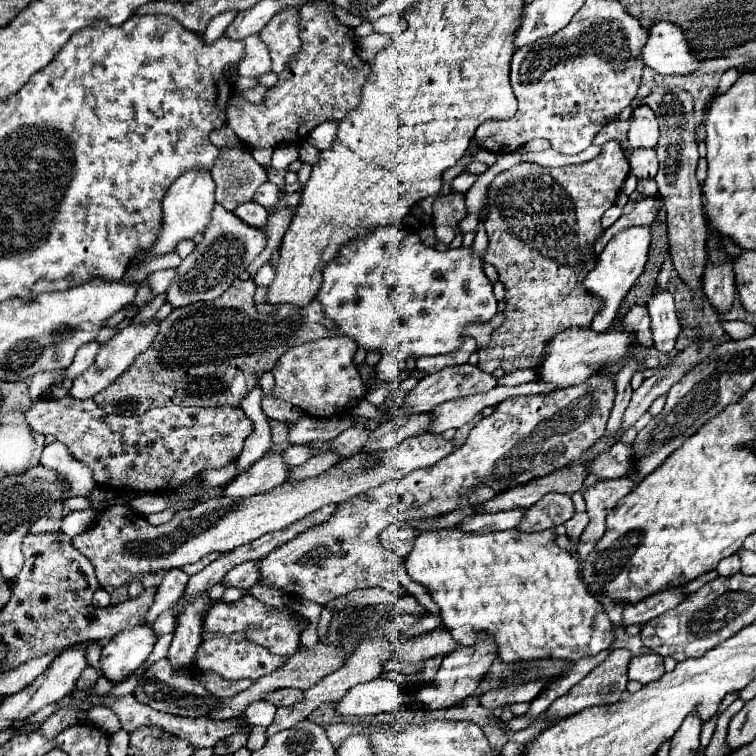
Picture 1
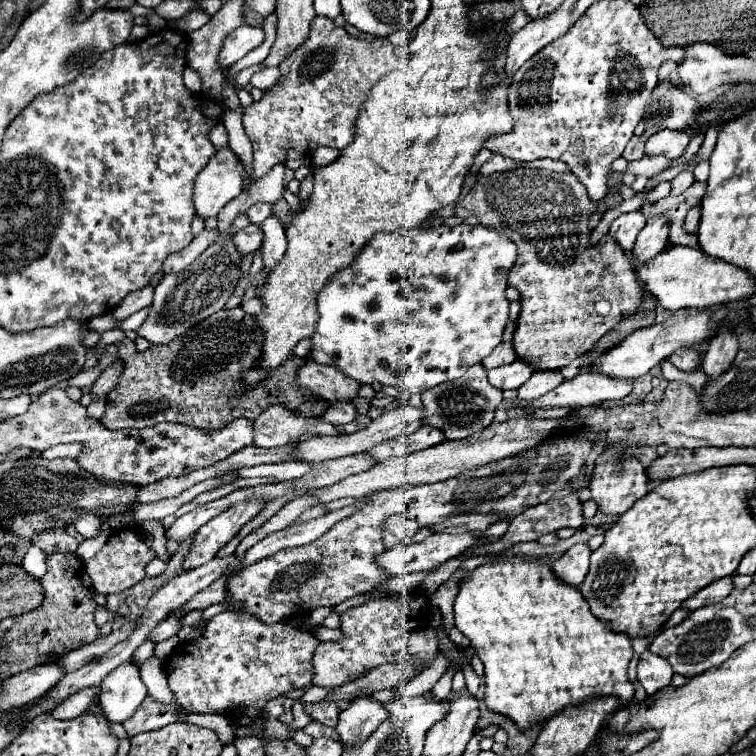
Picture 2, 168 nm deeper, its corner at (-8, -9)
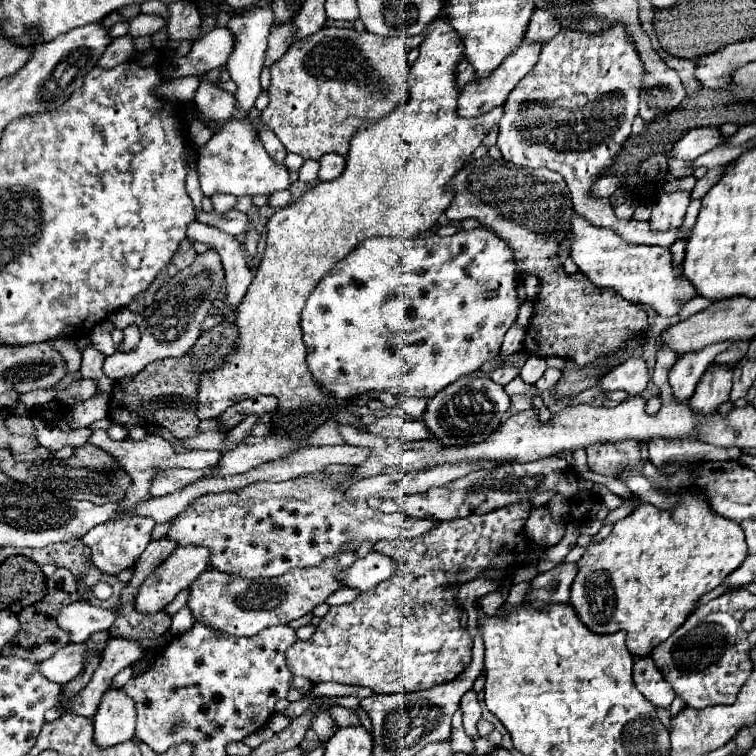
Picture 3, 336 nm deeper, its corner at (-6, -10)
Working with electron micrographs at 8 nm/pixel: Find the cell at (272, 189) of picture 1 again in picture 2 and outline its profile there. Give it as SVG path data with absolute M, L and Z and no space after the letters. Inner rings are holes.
M258 203L258 205L254 205L254 207L250 207L250 209L246 211L248 221L254 223L254 225L262 225L262 221L264 221L270 213L272 213L272 205L270 205L270 203Z

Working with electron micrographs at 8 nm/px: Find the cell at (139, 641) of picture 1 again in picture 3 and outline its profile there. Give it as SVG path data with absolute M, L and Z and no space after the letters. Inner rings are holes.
M108 688L100 700L94 716L94 740L98 746L108 748L132 740L136 726L134 700L122 688Z

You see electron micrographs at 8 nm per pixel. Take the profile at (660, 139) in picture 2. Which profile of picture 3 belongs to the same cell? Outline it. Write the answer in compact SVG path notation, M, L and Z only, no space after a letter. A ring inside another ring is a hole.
M694 128L686 132L680 140L670 144L668 154L676 160L696 160L700 154L716 148L720 142L720 134L716 128Z

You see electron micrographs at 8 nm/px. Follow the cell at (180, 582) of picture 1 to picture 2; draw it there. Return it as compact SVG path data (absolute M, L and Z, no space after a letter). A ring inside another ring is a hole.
M144 641L136 651L134 651L134 655L132 655L132 661L136 663L136 665L142 665L148 657L152 657L152 653L154 653L154 643L148 643L148 641Z

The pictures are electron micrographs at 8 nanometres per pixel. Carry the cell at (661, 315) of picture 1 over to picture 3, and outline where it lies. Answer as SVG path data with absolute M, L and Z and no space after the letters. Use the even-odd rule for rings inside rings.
M722 342L722 344L706 346L700 352L682 354L670 370L670 386L672 386L674 396L678 400L688 400L694 394L694 388L696 388L700 376L704 374L704 370L710 366L710 362L714 362L716 354L720 354L728 346L730 346L730 342Z

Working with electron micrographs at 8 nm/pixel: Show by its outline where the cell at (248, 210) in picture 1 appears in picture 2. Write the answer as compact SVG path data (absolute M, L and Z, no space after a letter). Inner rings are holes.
M248 225L244 231L238 231L234 235L234 245L238 249L238 253L242 257L254 253L260 245L262 245L262 239L264 239L264 233L262 233L262 227L256 227L256 225Z

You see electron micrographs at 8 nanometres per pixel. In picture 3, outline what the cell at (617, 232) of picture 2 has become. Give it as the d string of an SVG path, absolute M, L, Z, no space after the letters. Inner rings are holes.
M614 24L598 32L584 32L584 30L574 30L574 28L562 28L554 40L548 40L540 52L540 58L536 66L518 82L518 86L510 92L506 98L504 116L500 120L500 130L498 130L498 140L496 146L502 152L504 160L524 166L524 168L548 168L558 172L572 194L574 210L582 212L590 224L598 224L600 228L614 228L618 236L624 240L630 240L630 244L658 244L670 248L674 240L678 238L680 232L692 230L698 210L700 210L700 200L692 200L688 206L688 212L684 216L684 222L678 230L668 230L668 232L650 232L648 222L640 220L620 220L614 214L614 208L608 198L598 200L598 196L590 195L590 186L600 180L602 172L612 166L616 156L620 154L626 138L630 136L630 126L634 118L638 116L638 102L640 102L640 88L642 88L642 76L644 76L644 64L642 58L638 56L638 50L634 48L628 28L624 24Z

